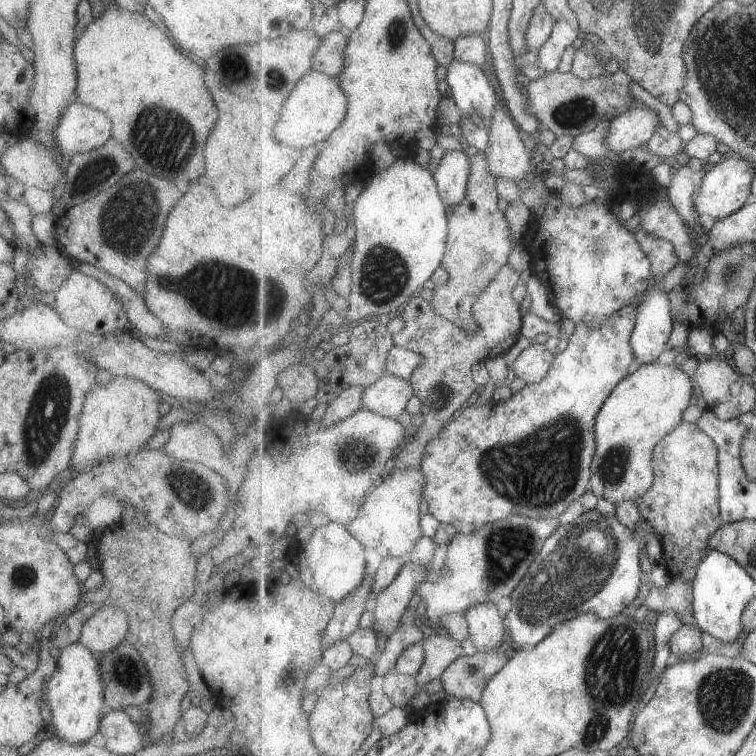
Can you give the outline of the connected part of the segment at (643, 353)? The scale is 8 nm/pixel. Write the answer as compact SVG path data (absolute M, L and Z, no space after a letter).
M655 286L643 294L632 337L633 352L641 365L657 362L657 358L668 348L673 322L671 300L663 288Z

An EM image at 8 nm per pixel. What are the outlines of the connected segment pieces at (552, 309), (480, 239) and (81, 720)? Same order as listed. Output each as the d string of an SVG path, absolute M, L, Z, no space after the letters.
M528 269L521 273L520 284L527 285L530 292L531 304L527 310L527 315L539 316L539 318L547 320L549 324L560 323L561 310L551 302L547 286L543 284L533 270Z
M485 151L476 152L469 156L471 172L469 172L467 196L459 206L448 208L448 246L442 266L451 276L445 286L435 286L434 297L430 301L433 310L442 318L453 322L459 328L463 328L467 334L473 336L478 332L479 322L475 318L474 305L477 302L477 296L483 293L483 290L489 286L489 282L499 274L499 270L509 263L509 256L516 248L515 240L511 238L511 226L505 218L505 214L499 210L499 192L495 182L495 176L489 172Z
M74 643L59 649L59 658L55 663L55 670L47 680L47 690L43 701L51 712L51 720L45 722L43 734L53 736L67 744L83 744L98 732L99 722L103 716L103 687L101 676L97 668L96 653L91 653Z

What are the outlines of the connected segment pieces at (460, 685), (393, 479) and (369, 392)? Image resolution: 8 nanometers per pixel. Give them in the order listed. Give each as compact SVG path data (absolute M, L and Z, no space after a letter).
M505 649L480 651L473 656L461 656L441 677L442 689L448 696L471 698L481 703L485 686L507 666L510 654Z
M421 466L395 470L368 496L357 520L347 526L349 532L353 532L367 550L378 552L380 557L409 554L419 542L419 538L424 537L419 499L424 493L425 482Z
M386 374L372 386L365 387L363 409L402 419L411 396L414 396L414 390L409 380Z

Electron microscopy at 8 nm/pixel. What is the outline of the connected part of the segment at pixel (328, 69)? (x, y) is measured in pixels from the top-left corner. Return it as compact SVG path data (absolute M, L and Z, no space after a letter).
M339 31L325 35L320 50L313 56L312 69L338 78L345 71L345 48L349 40Z

